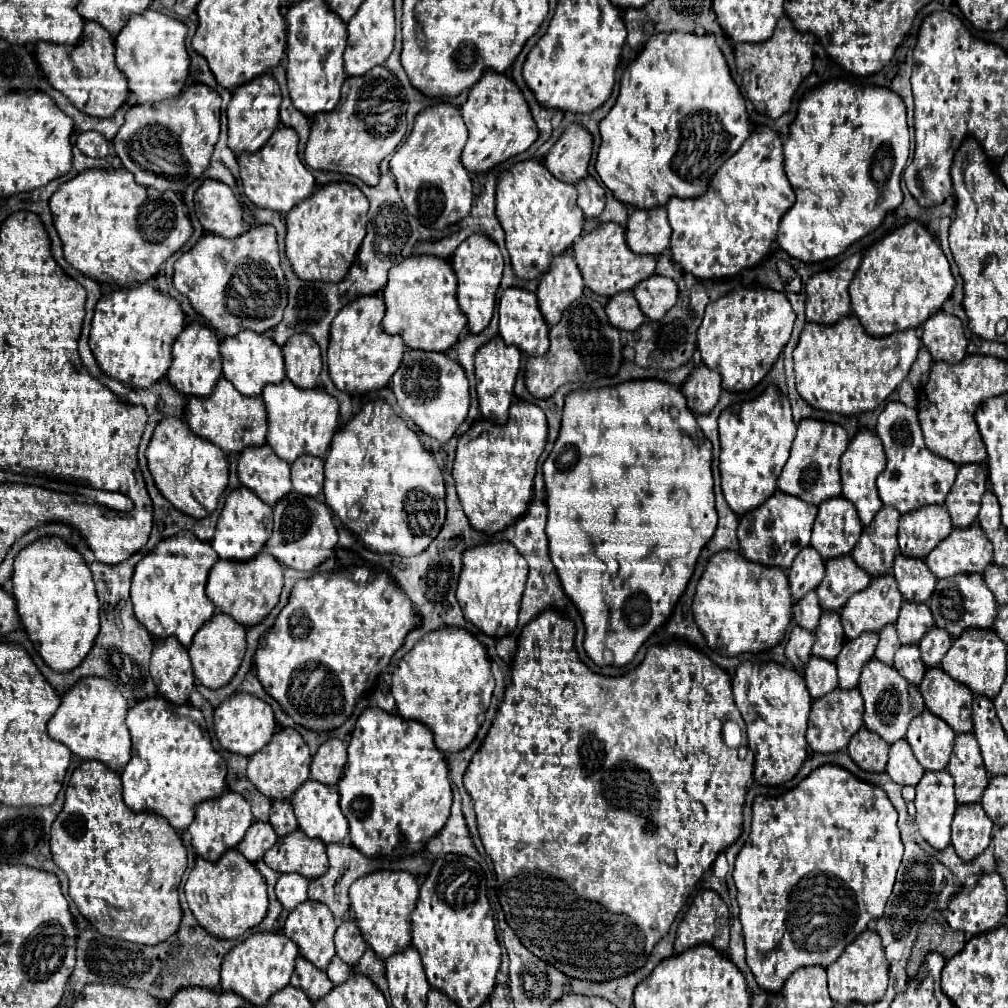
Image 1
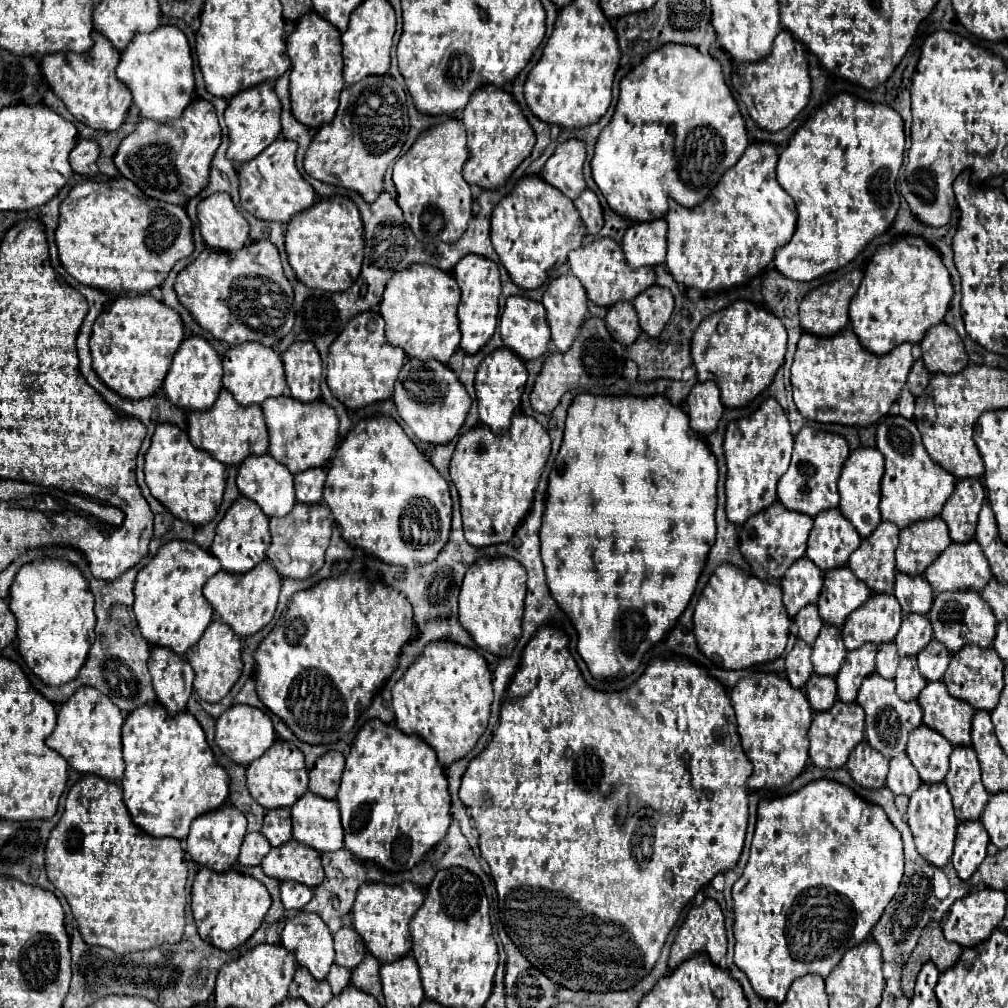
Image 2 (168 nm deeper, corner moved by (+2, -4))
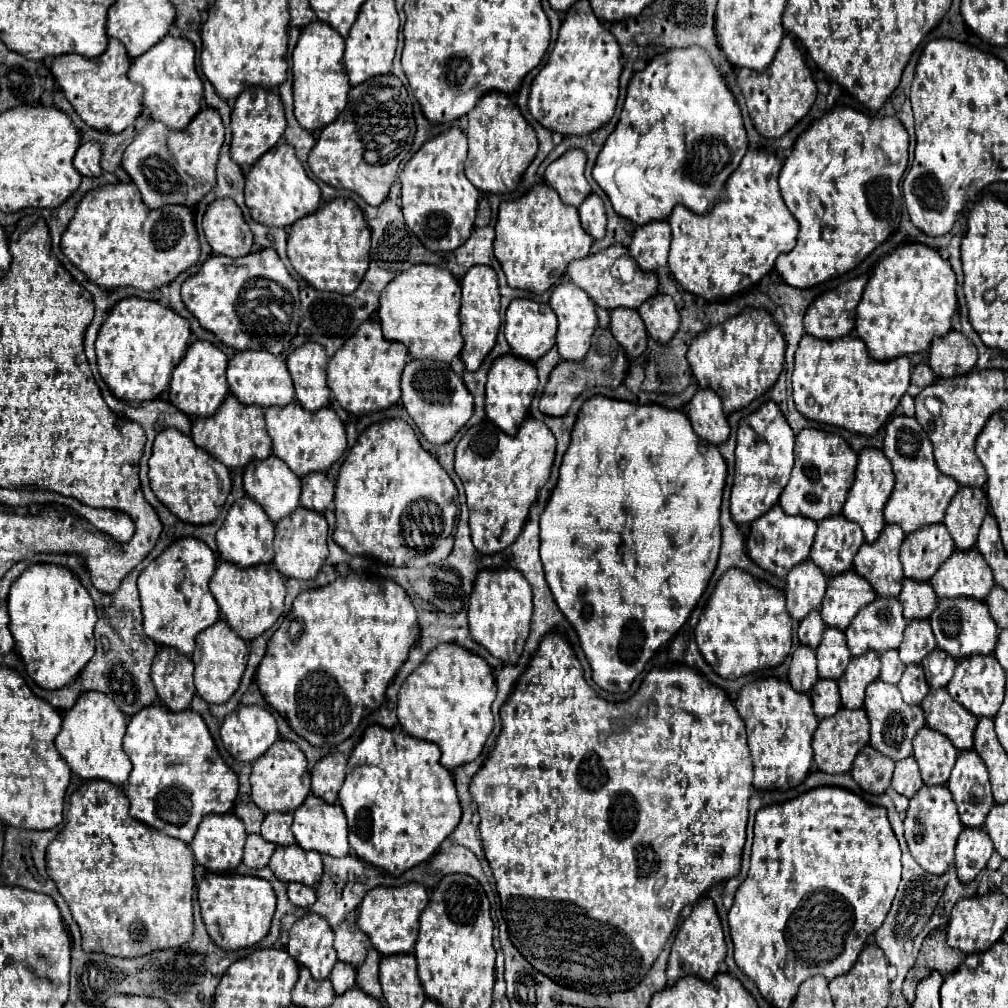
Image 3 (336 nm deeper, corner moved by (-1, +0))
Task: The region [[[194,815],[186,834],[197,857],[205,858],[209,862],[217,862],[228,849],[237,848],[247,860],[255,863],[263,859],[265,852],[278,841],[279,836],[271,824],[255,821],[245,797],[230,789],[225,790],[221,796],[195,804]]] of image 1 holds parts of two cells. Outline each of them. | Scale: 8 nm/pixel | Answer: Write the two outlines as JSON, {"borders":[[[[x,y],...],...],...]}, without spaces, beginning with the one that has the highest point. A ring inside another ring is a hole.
{"borders":[[[[230,789],[225,790],[221,796],[195,804],[194,815],[186,834],[197,857],[205,858],[209,862],[217,862],[228,849],[237,848],[250,825],[255,822],[251,806],[245,797]]],[[[255,821],[246,831],[237,849],[246,856],[247,860],[255,863],[263,859],[265,852],[278,841],[278,837],[269,822]]]]}

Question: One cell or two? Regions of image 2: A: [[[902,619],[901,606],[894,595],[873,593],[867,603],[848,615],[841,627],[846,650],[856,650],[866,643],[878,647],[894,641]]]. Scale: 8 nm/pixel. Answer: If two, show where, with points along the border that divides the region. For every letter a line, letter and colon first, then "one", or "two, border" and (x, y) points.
A: one

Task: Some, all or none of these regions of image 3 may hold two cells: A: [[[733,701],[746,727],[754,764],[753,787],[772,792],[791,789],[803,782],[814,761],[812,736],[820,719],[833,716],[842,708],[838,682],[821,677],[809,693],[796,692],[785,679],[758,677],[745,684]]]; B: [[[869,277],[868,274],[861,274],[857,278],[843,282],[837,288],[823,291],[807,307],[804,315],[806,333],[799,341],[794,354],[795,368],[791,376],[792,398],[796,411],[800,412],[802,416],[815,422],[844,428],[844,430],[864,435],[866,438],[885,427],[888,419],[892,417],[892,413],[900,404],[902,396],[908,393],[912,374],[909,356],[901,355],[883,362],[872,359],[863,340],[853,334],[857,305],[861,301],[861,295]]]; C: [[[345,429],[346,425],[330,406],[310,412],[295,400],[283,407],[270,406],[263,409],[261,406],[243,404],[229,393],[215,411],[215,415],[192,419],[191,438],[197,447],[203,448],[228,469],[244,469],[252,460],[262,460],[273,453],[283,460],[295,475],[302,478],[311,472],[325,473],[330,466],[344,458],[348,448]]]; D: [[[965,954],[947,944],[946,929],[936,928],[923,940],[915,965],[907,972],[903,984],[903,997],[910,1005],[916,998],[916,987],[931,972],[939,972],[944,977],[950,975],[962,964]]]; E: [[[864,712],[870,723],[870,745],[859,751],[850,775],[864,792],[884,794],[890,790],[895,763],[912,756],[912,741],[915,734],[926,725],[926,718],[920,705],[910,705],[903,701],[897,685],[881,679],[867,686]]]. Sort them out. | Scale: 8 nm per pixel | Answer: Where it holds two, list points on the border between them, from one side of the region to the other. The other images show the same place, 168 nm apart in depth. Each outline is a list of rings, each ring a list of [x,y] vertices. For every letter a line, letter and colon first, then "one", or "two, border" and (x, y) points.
A: two, border (808, 693), (812, 709), (820, 718)
B: two, border (806, 333), (827, 340), (852, 334)
C: two, border (264, 409), (265, 429), (271, 441), (272, 452)
D: one
E: two, border (869, 746), (888, 756), (894, 763)

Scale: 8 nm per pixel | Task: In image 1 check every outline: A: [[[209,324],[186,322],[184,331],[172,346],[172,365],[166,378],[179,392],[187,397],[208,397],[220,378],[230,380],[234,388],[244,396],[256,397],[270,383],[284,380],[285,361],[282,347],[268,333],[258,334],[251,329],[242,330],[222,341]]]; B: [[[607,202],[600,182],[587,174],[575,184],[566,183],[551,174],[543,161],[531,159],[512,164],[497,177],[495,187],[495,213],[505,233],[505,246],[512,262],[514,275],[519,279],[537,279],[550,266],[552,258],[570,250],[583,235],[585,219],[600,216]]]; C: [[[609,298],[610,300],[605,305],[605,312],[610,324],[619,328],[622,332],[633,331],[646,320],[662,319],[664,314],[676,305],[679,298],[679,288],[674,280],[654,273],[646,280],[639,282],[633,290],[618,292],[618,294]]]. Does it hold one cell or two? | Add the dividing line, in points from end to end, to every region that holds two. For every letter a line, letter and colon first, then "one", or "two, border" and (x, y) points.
A: two, border (221, 341), (218, 349), (222, 361), (223, 376)
B: two, border (575, 184), (577, 204), (585, 218)
C: two, border (631, 291), (638, 305), (646, 319)

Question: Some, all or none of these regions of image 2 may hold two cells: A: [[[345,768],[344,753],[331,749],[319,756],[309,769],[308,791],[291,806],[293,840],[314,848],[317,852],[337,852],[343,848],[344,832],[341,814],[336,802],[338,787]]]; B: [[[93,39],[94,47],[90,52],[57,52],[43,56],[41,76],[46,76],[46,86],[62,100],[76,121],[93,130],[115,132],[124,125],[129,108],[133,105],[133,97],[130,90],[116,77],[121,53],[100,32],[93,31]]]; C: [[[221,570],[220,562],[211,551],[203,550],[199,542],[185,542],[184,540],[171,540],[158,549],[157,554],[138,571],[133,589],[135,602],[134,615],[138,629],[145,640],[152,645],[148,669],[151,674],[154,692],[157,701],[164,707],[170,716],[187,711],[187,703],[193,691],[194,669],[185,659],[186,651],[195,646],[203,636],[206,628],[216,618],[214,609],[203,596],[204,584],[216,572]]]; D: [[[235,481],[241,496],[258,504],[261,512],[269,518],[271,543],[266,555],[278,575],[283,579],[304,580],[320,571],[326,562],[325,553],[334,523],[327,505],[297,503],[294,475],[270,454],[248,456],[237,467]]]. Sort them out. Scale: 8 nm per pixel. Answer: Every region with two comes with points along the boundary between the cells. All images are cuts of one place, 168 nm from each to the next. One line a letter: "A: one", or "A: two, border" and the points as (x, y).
A: two, border (308, 791), (319, 797), (335, 799)
B: one
C: two, border (152, 646), (169, 647), (178, 655), (184, 657)
D: two, border (297, 503), (285, 515), (269, 518)

